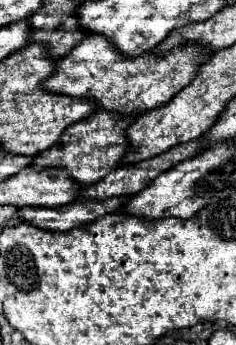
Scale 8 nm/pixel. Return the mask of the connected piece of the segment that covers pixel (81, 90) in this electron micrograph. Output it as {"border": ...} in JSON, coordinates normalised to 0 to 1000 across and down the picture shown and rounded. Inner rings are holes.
{"border":[[[364,104],[339,128],[322,128],[322,139],[305,139],[305,151],[246,174],[237,209],[195,232],[195,261],[220,272],[398,290],[415,313],[449,325],[576,325],[576,336],[593,336],[678,301],[712,301],[746,267],[805,243],[831,197],[881,168],[890,162],[873,162],[873,151],[797,128],[678,168],[619,151],[610,162],[534,174],[475,139],[449,104]]]}

